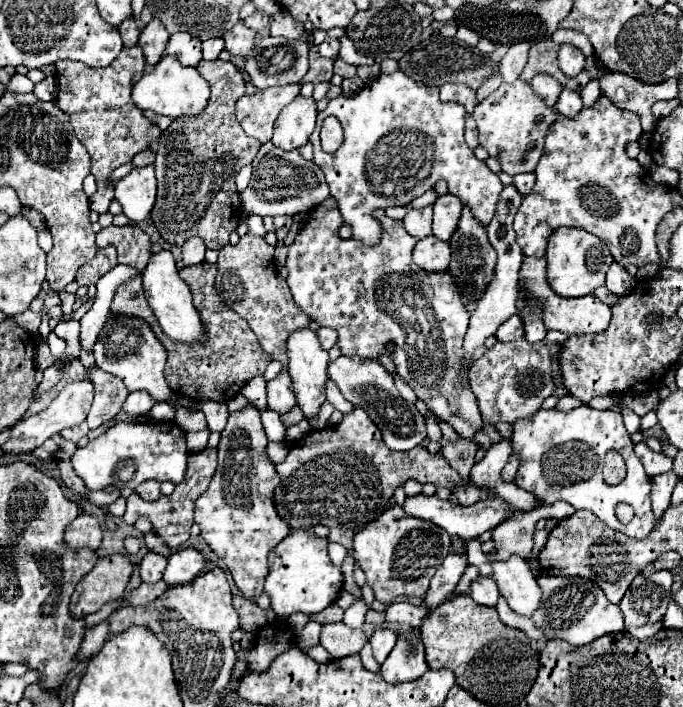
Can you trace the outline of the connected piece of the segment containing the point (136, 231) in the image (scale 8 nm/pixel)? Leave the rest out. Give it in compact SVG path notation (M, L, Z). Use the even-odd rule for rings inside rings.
M127 224L127 226L107 226L97 234L97 246L105 248L107 244L113 244L117 248L119 264L133 266L137 270L143 270L149 262L151 252L151 240L143 232L143 228Z

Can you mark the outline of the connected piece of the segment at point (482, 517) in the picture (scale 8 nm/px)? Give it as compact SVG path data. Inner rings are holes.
M415 494L415 496L407 496L405 504L403 504L405 514L415 516L419 520L429 520L431 524L437 524L439 528L445 528L451 536L459 536L463 540L469 540L473 536L483 534L489 528L495 528L509 512L513 512L515 508L505 502L505 500L479 500L473 506L455 506L449 500L439 500L437 496L425 496L425 494Z

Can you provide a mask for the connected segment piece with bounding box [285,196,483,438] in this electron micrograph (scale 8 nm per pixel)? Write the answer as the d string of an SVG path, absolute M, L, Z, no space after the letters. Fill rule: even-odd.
M331 196L309 212L307 222L303 224L295 242L289 246L285 262L285 268L289 272L287 284L291 288L293 300L319 326L333 328L339 334L337 346L345 356L375 358L387 342L393 342L395 348L391 352L391 358L395 362L397 374L413 388L417 398L437 414L437 418L449 422L461 438L473 438L475 432L483 426L477 400L469 386L467 390L453 394L453 382L457 378L463 352L461 344L469 326L469 312L463 306L461 294L457 294L459 290L451 282L453 278L449 276L449 272L425 272L423 268L417 268L417 264L413 264L411 250L417 240L405 232L401 220L397 222L387 218L385 210L373 210L372 216L383 224L383 244L369 248L351 238L343 240L339 236L341 214L337 210L337 202Z

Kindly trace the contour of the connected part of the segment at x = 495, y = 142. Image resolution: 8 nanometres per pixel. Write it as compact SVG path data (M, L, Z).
M517 80L513 84L501 84L493 94L477 104L473 118L479 130L479 144L489 152L489 156L501 162L501 170L515 176L523 172L533 172L543 150L545 130L555 122L557 110L541 102L533 88Z

